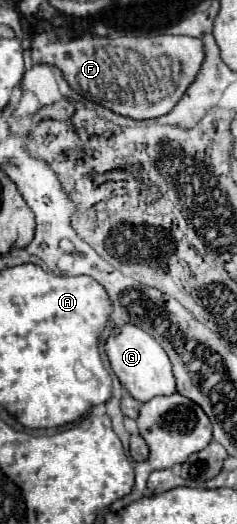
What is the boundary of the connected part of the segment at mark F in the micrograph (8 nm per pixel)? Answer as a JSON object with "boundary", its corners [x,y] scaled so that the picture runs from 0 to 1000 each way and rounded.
{"boundary":[[[173,38],[165,61],[131,80],[131,111],[148,122],[241,126],[291,164],[367,191],[511,221],[620,229],[705,218],[772,183],[772,172],[789,172],[848,130],[857,84],[797,69],[519,69],[451,76],[359,65],[350,73],[300,76],[283,53],[232,57],[198,38]]]}

